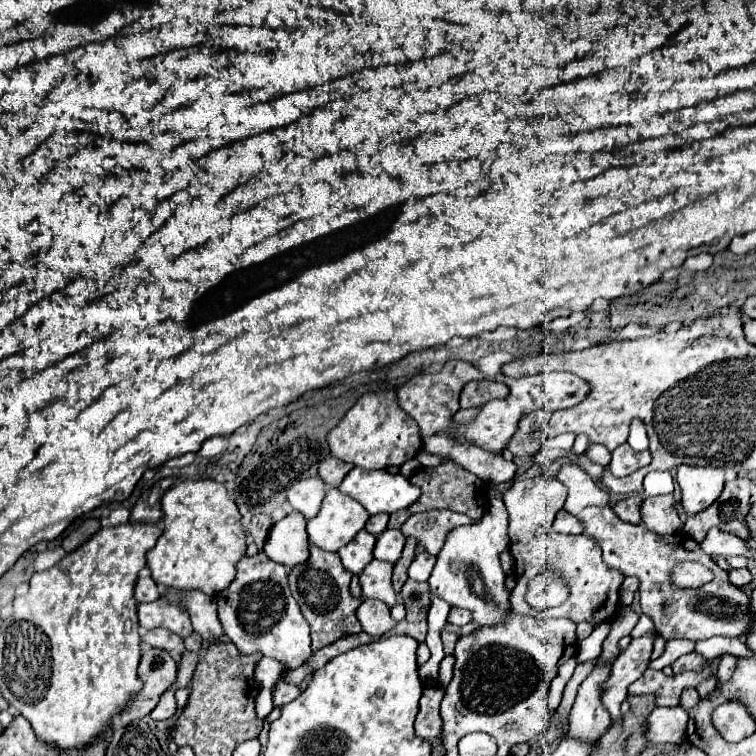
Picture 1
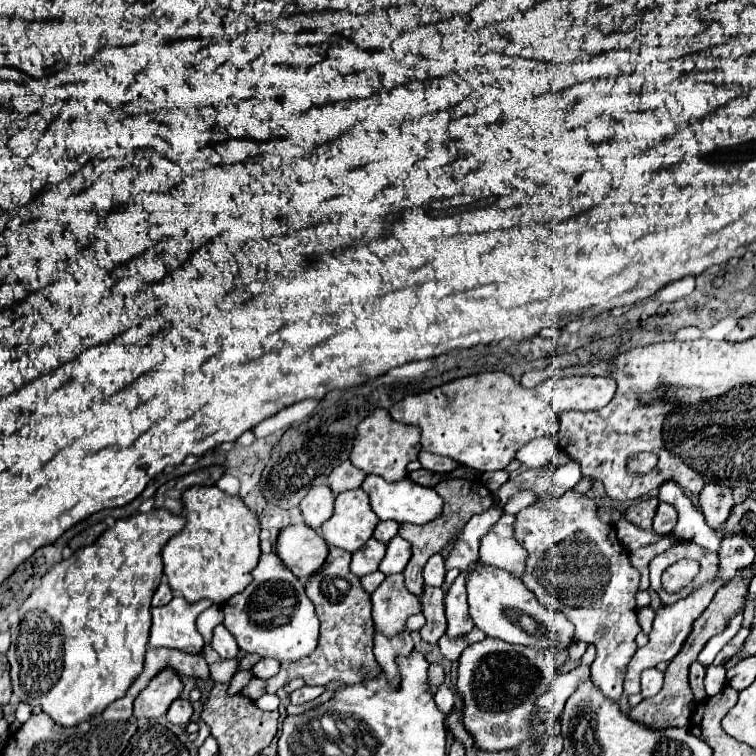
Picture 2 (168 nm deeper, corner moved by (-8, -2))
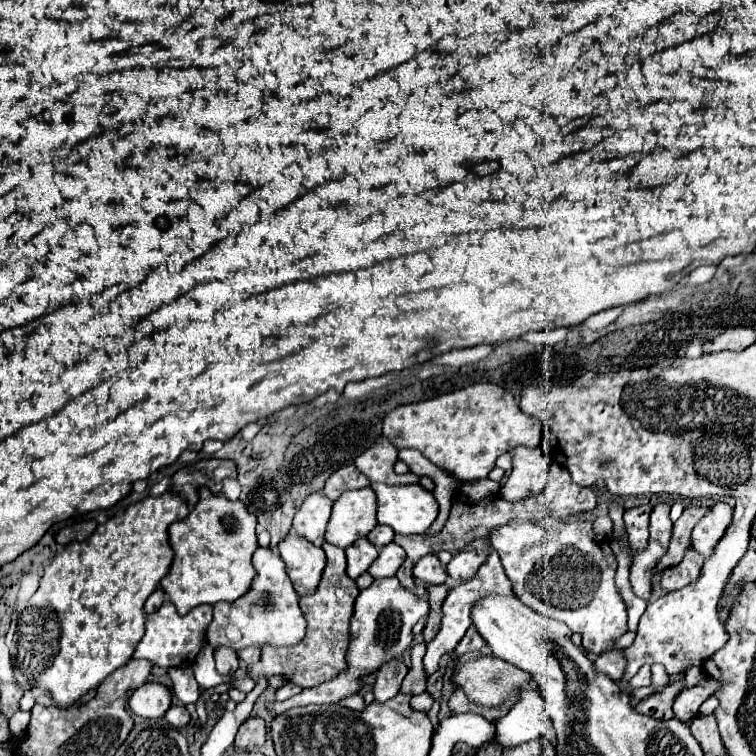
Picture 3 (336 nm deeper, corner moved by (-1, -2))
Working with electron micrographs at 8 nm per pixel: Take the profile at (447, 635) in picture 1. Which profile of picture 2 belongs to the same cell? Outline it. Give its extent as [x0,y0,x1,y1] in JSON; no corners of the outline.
[439,627,485,661]

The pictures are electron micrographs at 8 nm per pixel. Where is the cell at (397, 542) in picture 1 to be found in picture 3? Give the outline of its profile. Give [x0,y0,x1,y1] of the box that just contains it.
[368,543,406,579]

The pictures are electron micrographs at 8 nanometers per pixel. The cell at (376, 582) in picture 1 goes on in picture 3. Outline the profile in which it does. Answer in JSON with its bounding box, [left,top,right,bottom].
[268,577,428,717]

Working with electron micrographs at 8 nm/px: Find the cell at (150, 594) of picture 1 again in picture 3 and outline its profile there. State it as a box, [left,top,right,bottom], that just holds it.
[144,587,164,613]

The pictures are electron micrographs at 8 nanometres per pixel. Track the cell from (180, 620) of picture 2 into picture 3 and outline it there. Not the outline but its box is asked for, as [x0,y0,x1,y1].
[132,603,212,667]

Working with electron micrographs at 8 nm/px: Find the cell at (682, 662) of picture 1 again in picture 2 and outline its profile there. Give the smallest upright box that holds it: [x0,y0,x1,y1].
[689,661,707,701]

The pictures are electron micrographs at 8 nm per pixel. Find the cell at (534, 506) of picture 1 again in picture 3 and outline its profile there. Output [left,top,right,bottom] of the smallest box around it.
[490,519,628,655]

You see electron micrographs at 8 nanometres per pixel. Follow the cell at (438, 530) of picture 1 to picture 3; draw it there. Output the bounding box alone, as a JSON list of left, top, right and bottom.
[446,551,488,581]

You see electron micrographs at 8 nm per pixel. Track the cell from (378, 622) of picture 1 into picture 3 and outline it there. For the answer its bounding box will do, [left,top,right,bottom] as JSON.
[374,661,408,703]

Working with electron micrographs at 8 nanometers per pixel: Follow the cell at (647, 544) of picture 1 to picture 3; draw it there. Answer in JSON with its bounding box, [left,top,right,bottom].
[662,547,704,591]

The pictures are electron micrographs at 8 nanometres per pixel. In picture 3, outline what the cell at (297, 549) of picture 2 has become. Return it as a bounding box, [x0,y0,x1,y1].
[278,533,326,597]

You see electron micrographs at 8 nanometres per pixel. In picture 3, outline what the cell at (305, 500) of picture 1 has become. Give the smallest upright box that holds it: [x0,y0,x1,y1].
[292,493,332,543]

